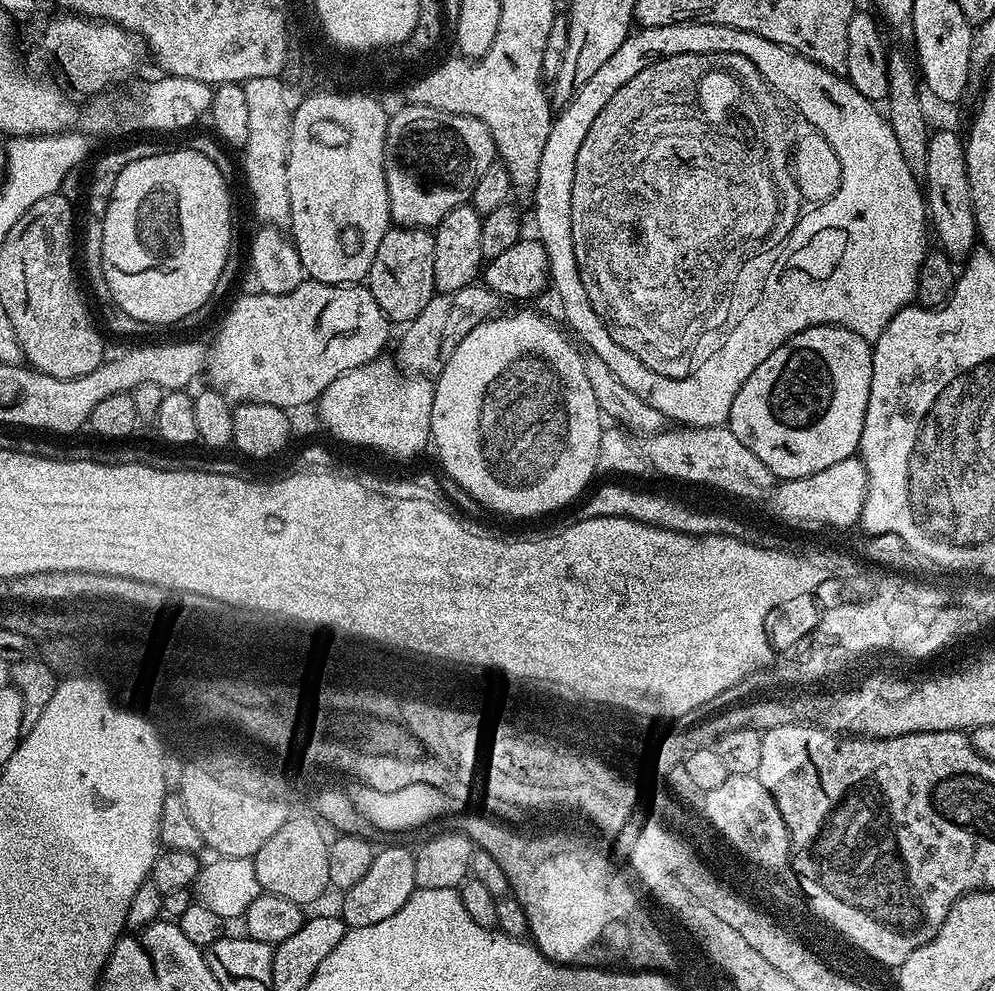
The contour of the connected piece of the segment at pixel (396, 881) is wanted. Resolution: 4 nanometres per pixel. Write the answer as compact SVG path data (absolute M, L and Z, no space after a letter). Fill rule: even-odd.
M381 847L374 862L370 862L370 870L366 870L366 875L353 888L343 893L344 905L338 909L338 915L345 925L348 928L374 926L374 922L383 922L385 918L390 918L390 914L398 914L398 910L406 906L410 894L417 889L414 878L415 861L415 855L404 848Z

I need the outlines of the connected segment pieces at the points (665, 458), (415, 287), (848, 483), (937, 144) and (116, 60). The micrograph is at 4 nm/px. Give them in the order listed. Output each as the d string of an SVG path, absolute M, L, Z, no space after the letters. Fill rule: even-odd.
M722 424L709 428L668 426L656 435L649 435L644 442L642 452L647 463L652 463L653 470L669 476L672 480L681 480L684 484L705 484L706 487L716 488L721 493L725 493L728 488L736 488L736 493L744 492L748 484L774 484L772 471L762 462L758 462L758 457L751 450L746 450L746 446L742 446L742 442L738 442L738 438L734 438L730 429Z
M399 226L389 227L388 232L382 238L378 246L378 254L374 254L374 262L368 271L366 287L374 294L374 302L382 306L382 310L388 315L389 321L407 325L430 302L436 287L434 286L434 235L427 228L401 228Z
M855 455L842 462L834 462L834 466L826 470L818 470L818 474L786 480L779 486L781 488L777 487L771 497L772 508L782 519L789 520L784 522L789 525L825 524L828 528L848 528L859 521L868 490L868 475L859 455Z
M933 131L928 138L926 174L922 191L926 197L926 212L930 217L930 228L940 239L939 251L945 252L954 262L967 261L978 244L976 215L970 194L970 182L964 157L965 141L956 132Z
M75 14L59 15L45 26L40 44L56 59L57 66L72 83L73 93L81 92L84 98L103 93L108 90L103 88L126 79L135 70L136 63L140 60L142 44L133 33L119 28L117 24L89 20Z

